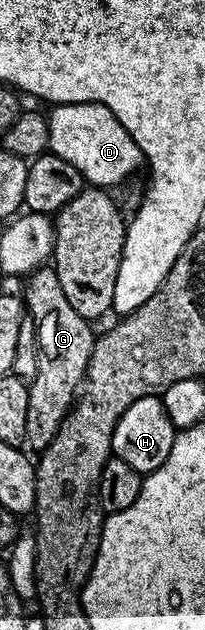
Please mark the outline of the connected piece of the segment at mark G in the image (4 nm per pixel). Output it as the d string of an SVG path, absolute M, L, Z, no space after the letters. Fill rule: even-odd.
M44 265L26 276L27 288L21 291L26 310L39 329L39 364L37 377L29 385L29 421L26 442L42 453L53 441L59 426L67 418L87 376L89 357L95 348L96 332L91 332L92 324L65 298L61 281L57 281L54 266Z

